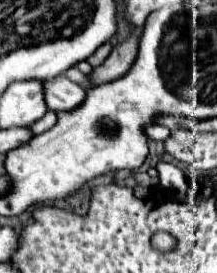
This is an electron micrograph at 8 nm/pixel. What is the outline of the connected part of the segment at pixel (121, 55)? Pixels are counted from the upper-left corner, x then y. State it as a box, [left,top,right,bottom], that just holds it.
[89,27,141,85]

